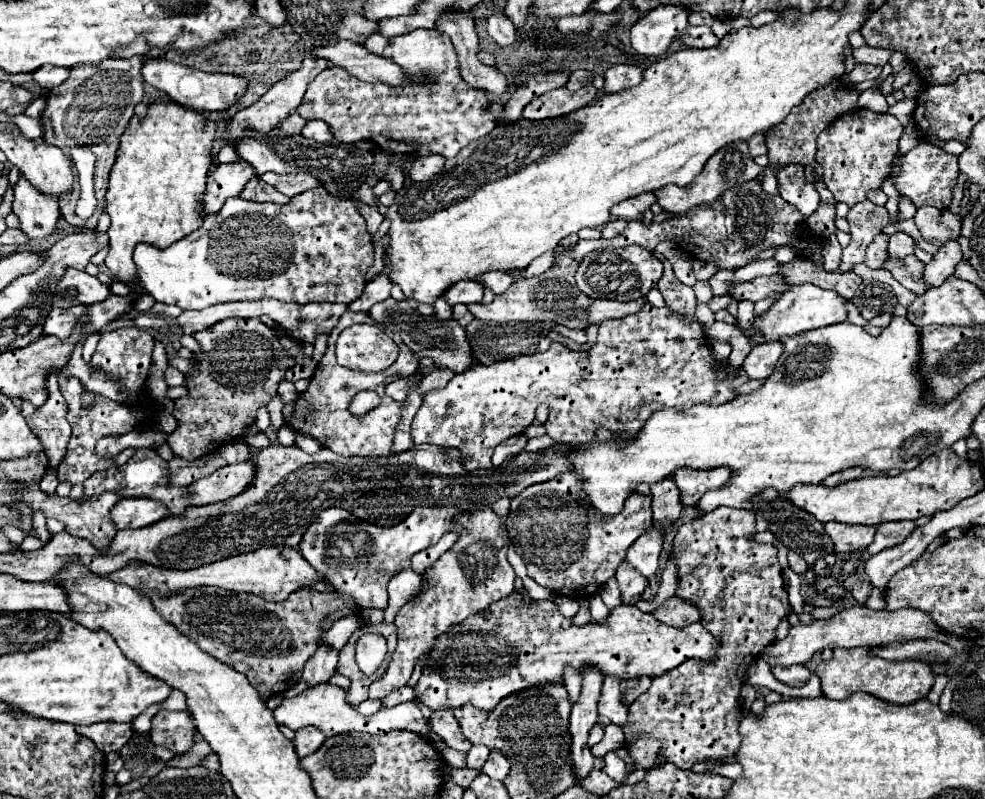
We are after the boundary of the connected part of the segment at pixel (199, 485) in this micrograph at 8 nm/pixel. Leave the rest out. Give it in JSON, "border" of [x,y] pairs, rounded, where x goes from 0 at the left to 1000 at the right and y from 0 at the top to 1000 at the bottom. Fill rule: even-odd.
{"border":[[[242,578],[193,606],[195,631],[219,631],[246,618],[258,601],[258,578]]]}

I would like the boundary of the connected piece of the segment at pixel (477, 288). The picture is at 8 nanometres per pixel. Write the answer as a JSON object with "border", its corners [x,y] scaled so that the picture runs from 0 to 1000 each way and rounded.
{"border":[[[465,353],[459,360],[453,363],[451,375],[457,383],[463,380],[477,380],[477,378],[489,378],[489,368],[491,368],[491,358],[487,353]]]}

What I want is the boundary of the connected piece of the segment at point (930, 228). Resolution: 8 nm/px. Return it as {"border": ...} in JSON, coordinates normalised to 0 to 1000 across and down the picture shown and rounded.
{"border":[[[936,258],[936,260],[932,260],[928,275],[930,275],[930,283],[932,283],[936,298],[944,305],[956,308],[962,300],[975,298],[977,275],[973,270],[969,270],[964,263]]]}

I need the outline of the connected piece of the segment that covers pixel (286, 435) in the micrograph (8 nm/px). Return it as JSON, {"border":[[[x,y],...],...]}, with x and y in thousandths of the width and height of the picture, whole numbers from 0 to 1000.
{"border":[[[288,531],[284,538],[282,538],[281,548],[286,558],[295,558],[298,556],[302,541],[296,538],[291,531]]]}

